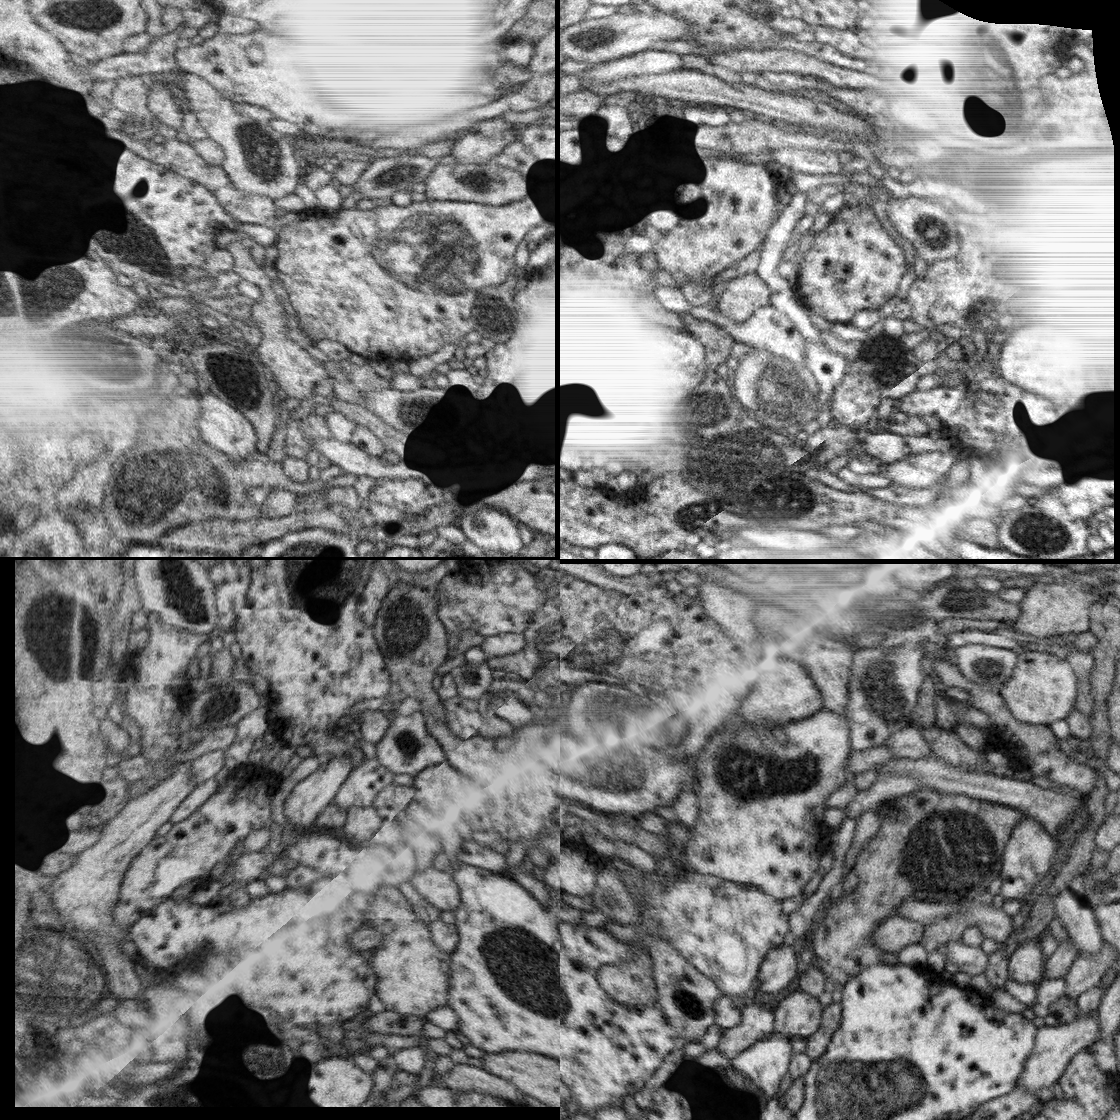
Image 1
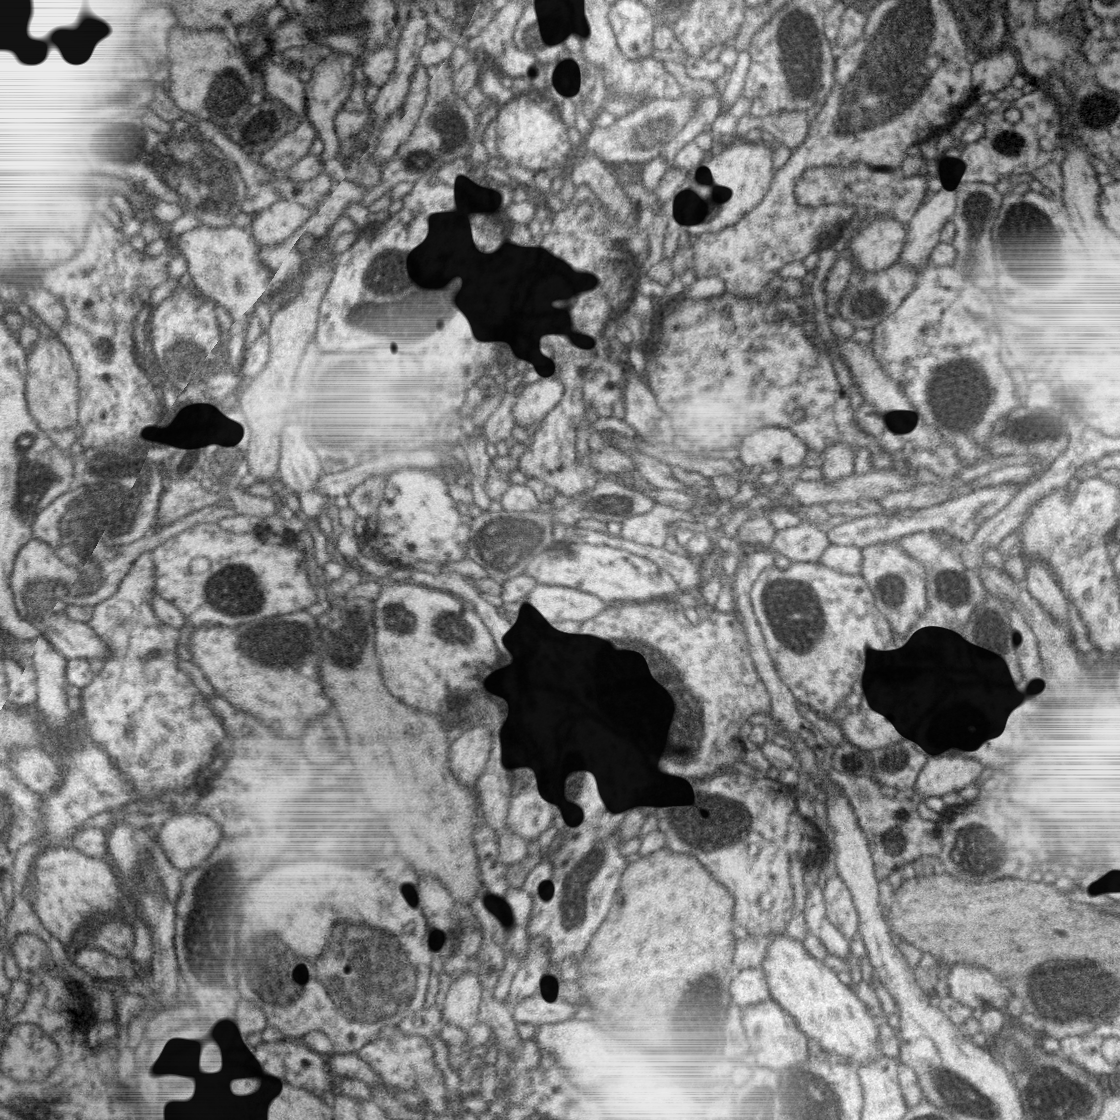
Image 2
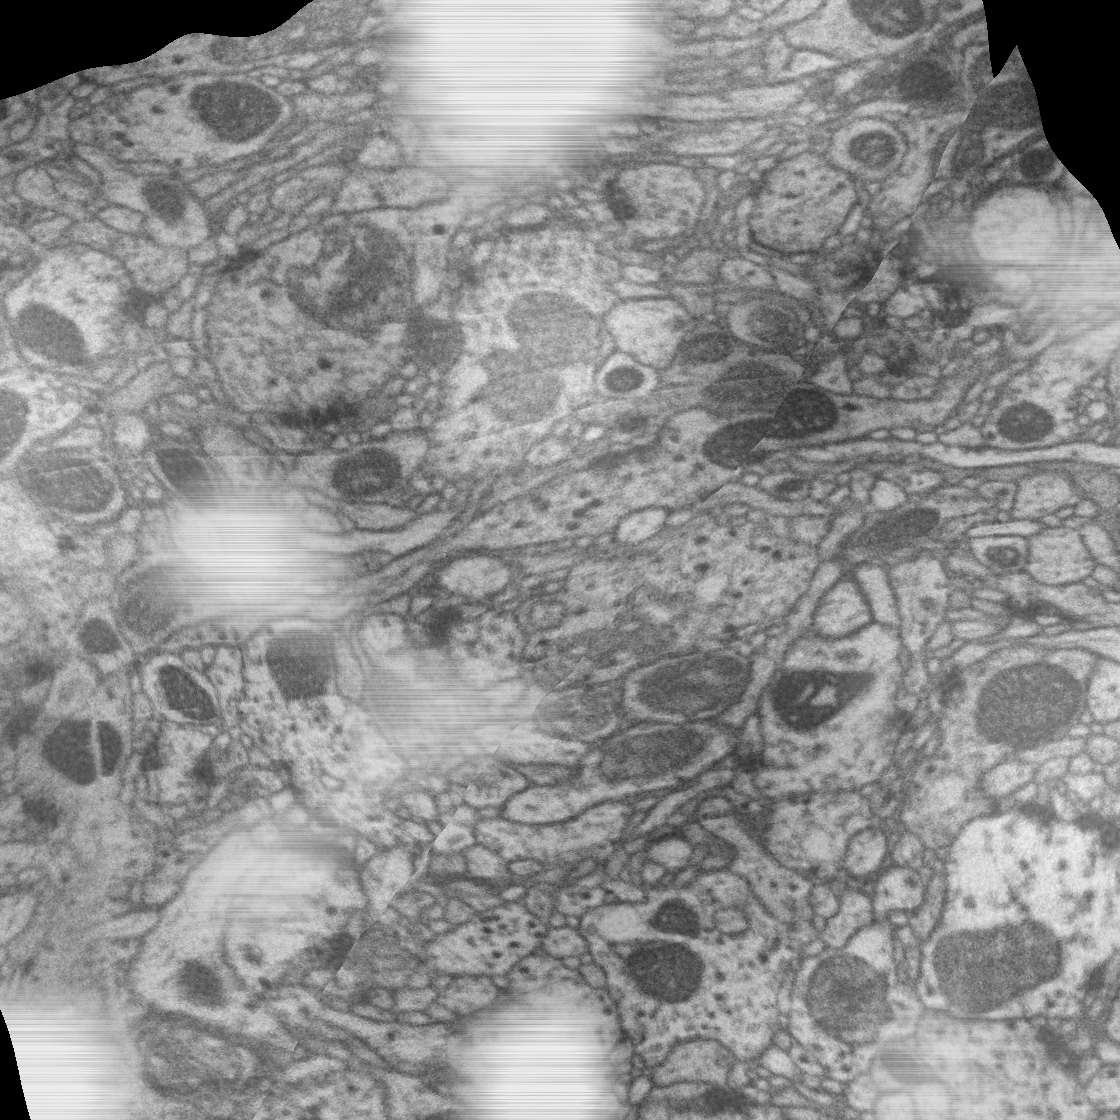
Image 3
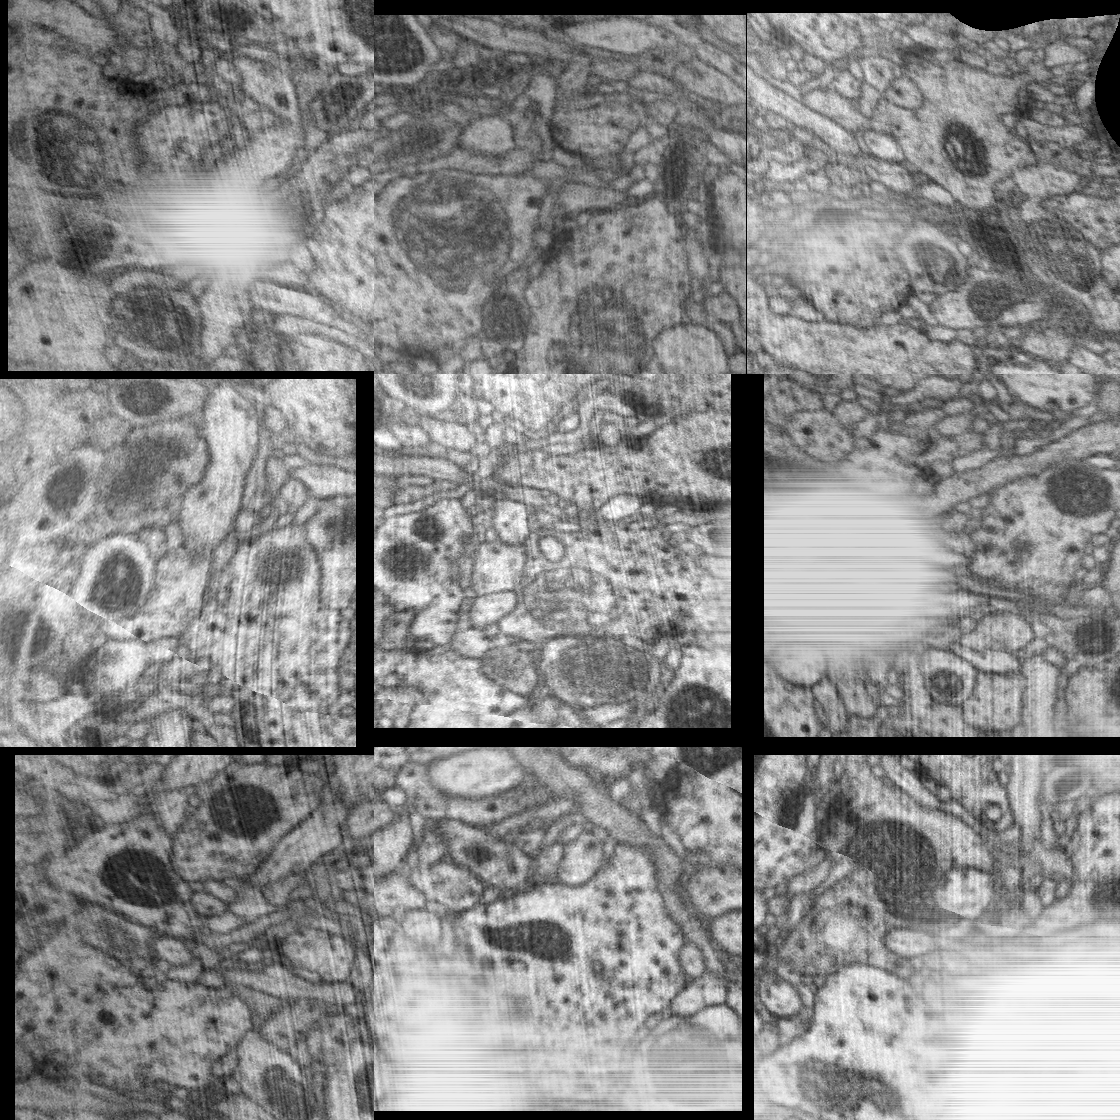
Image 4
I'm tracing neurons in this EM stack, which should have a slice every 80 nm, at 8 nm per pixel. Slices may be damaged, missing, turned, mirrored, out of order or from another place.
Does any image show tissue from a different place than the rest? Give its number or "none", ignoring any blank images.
2

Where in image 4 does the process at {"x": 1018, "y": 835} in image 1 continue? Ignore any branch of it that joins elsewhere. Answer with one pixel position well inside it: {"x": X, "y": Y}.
{"x": 960, "y": 895}

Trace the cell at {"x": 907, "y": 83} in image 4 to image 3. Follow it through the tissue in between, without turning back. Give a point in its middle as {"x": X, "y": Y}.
{"x": 806, "y": 1}

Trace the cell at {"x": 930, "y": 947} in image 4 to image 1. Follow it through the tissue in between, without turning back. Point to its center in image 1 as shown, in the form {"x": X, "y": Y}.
{"x": 895, "y": 935}

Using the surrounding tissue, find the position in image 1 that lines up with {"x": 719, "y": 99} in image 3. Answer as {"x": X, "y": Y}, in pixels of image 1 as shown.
{"x": 814, "y": 108}

